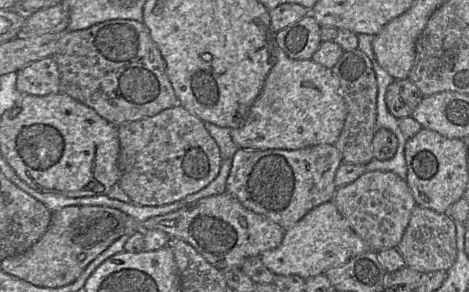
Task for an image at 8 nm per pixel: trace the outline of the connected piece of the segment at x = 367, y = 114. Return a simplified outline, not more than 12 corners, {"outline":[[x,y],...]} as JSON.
{"outline":[[360,49],[331,69],[347,116],[334,144],[343,162],[368,164],[377,81]]}

